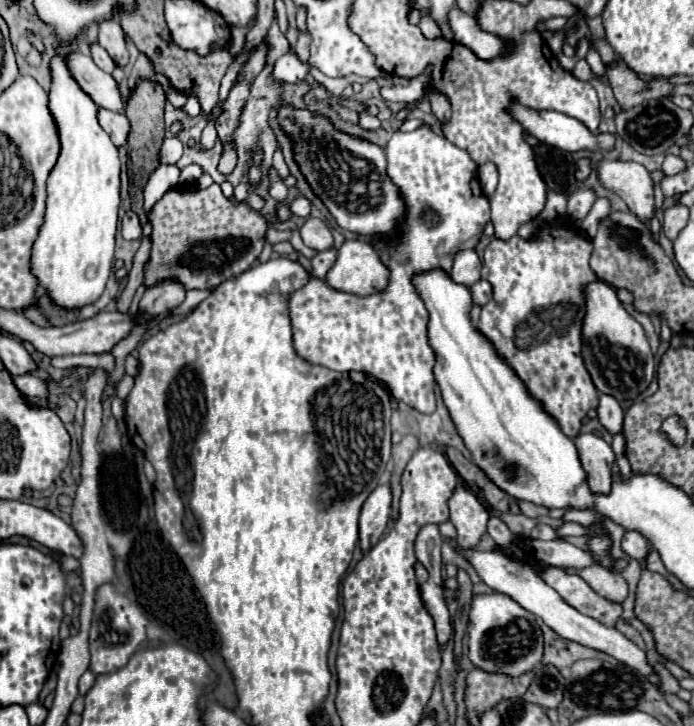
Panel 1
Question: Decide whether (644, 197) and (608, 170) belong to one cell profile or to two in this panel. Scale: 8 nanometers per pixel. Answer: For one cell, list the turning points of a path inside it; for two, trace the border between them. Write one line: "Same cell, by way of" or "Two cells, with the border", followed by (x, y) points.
Same cell, by way of (628, 182)

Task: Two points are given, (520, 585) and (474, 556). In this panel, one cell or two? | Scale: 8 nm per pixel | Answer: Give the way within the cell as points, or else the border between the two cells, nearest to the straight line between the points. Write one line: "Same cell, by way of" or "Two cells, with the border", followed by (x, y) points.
Same cell, by way of (497, 571)

